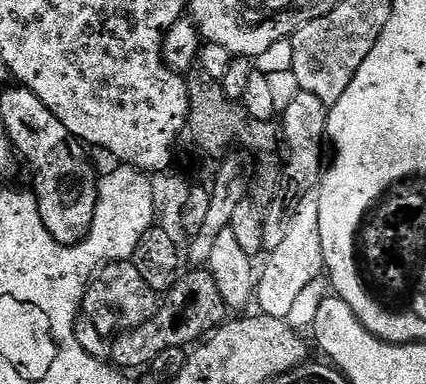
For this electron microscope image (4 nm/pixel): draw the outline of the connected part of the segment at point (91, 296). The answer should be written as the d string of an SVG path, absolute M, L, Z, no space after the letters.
M118 260L115 264L106 264L98 269L97 276L86 286L82 299L81 311L85 319L90 320L100 330L100 334L113 338L120 332L139 328L144 322L151 320L160 307L159 293L144 282L140 270L130 260Z

